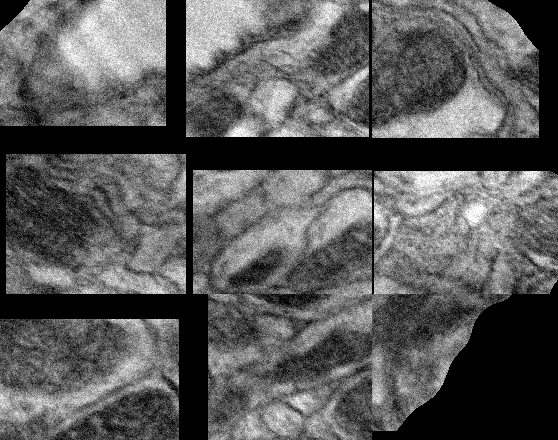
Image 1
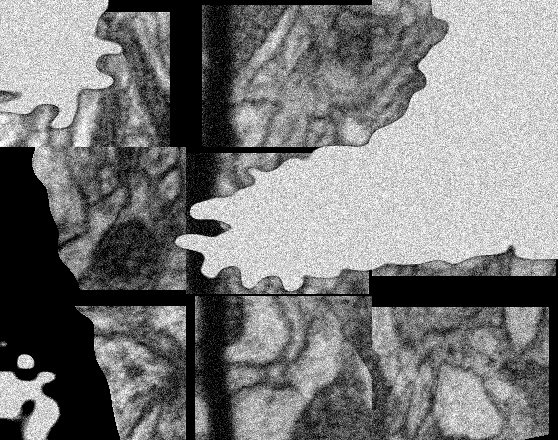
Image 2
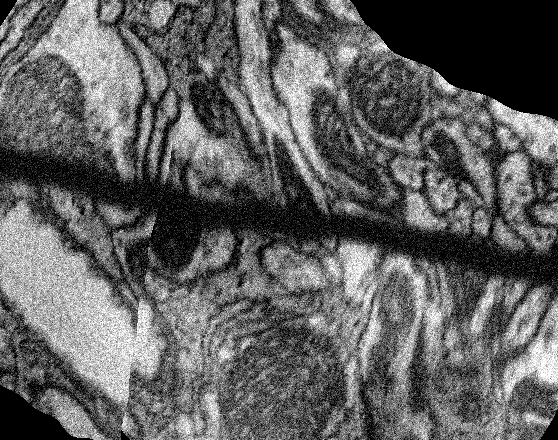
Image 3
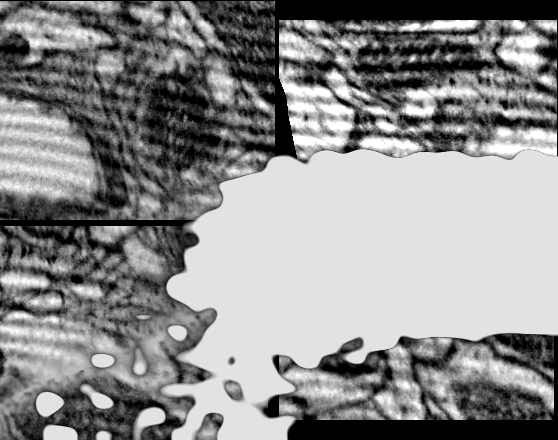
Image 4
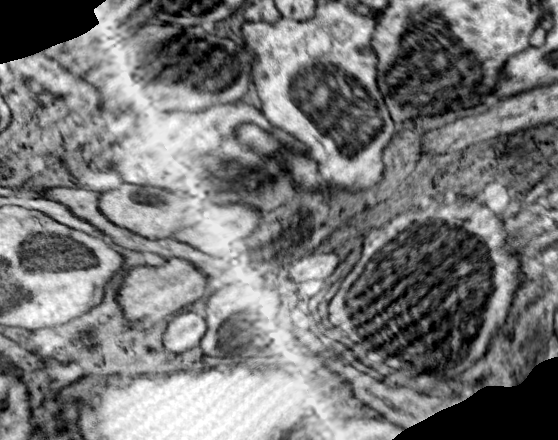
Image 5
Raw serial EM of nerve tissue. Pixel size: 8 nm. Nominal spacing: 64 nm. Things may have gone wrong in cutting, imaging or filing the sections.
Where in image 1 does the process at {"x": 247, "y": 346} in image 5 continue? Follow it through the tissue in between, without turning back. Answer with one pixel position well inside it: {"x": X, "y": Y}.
{"x": 218, "y": 130}

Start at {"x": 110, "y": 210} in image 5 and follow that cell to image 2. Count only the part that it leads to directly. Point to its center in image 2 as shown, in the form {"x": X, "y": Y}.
{"x": 239, "y": 323}

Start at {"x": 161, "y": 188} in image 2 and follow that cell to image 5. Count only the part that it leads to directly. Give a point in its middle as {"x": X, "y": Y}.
{"x": 266, "y": 10}

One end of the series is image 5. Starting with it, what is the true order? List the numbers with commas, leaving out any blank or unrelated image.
5, 3, 1, 4, 2

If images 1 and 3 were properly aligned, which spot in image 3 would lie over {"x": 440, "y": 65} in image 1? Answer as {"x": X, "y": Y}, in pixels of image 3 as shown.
{"x": 38, "y": 91}

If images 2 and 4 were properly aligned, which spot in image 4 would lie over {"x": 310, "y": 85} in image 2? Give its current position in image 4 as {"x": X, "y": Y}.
{"x": 159, "y": 51}

